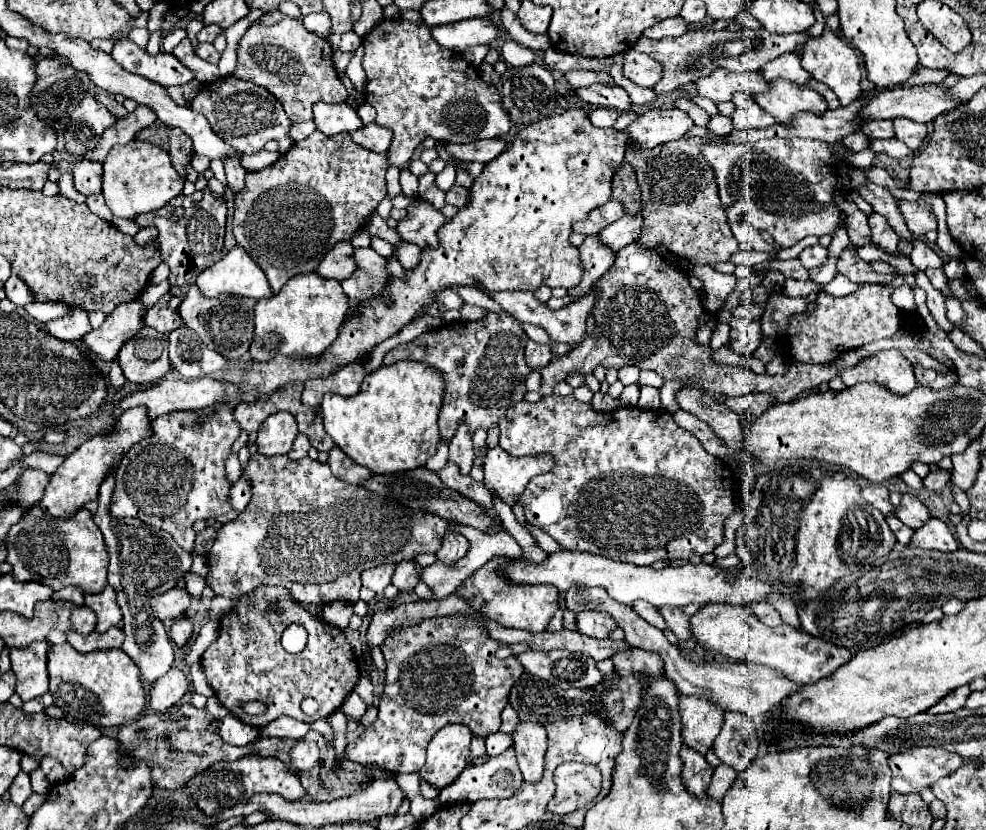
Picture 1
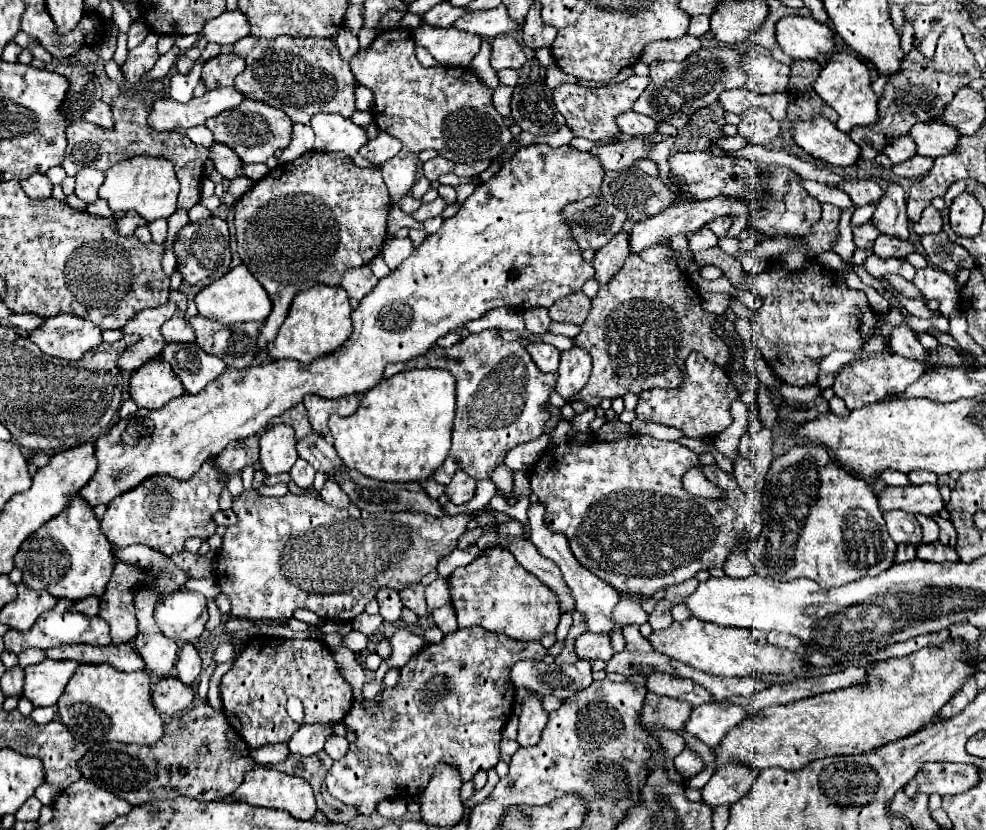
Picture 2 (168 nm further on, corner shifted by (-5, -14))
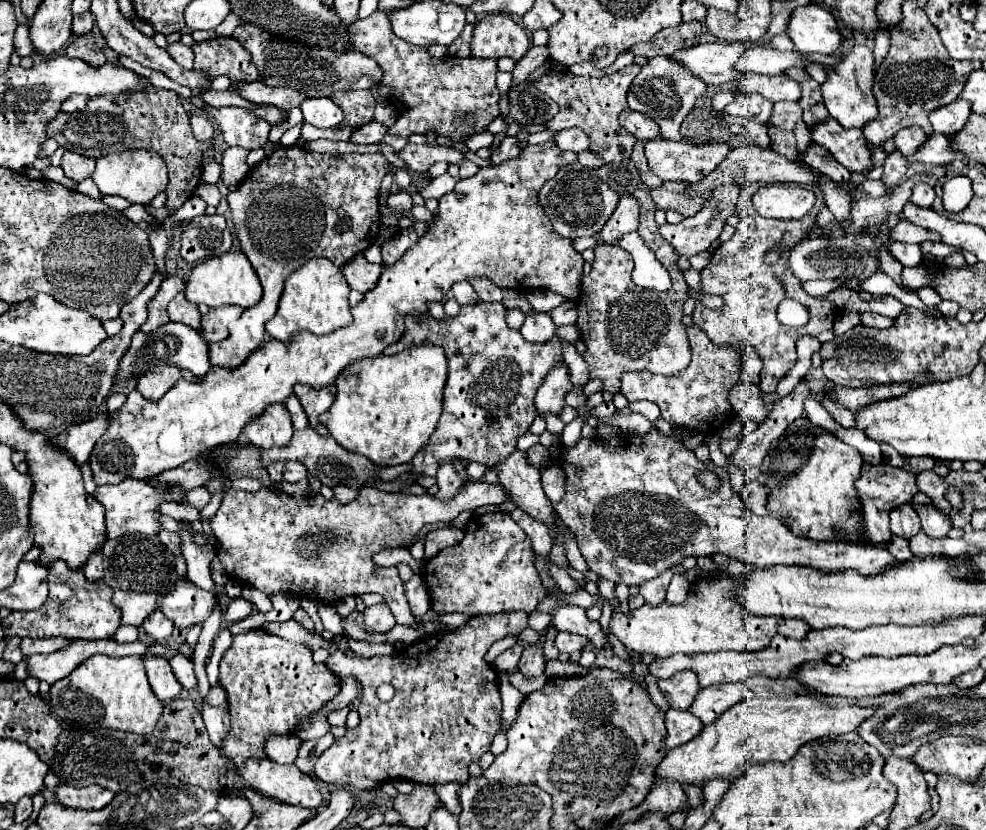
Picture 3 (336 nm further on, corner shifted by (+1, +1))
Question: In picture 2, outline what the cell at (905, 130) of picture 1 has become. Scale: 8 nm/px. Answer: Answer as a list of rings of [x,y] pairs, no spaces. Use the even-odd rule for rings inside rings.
[[[932,120],[932,122],[924,122],[924,124],[916,124],[916,128],[912,128],[910,136],[916,140],[918,146],[918,154],[920,156],[944,156],[950,154],[960,140],[960,132],[958,128],[944,124],[940,120]]]

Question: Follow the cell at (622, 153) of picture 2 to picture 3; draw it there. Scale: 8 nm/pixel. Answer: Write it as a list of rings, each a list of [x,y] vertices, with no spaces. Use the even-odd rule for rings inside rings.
[[[564,129],[558,131],[558,135],[554,137],[556,145],[564,151],[574,151],[574,153],[582,153],[590,149],[590,137],[582,131],[582,129]]]

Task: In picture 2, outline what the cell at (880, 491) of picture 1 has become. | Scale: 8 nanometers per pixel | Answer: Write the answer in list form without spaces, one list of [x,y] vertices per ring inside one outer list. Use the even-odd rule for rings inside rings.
[[[888,512],[888,516],[884,516],[886,526],[888,526],[888,534],[896,544],[908,542],[918,546],[922,540],[922,530],[920,524],[916,520],[916,516],[906,514],[906,512]]]

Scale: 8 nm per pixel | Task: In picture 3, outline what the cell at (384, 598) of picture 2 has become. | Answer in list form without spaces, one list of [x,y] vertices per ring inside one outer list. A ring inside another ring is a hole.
[[[378,603],[378,605],[372,605],[368,607],[364,613],[364,625],[368,631],[378,631],[378,633],[384,633],[388,629],[392,629],[396,625],[394,621],[394,615],[390,613],[390,607],[384,603]]]

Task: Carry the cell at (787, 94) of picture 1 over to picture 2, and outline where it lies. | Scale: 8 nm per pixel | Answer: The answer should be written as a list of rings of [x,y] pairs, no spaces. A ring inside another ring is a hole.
[[[808,120],[792,126],[792,136],[796,144],[816,160],[824,160],[832,166],[854,166],[860,160],[860,148],[836,132],[836,124],[828,120]]]

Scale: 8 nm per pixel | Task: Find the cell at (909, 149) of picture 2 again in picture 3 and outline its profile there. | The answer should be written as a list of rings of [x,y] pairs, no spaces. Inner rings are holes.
[[[912,125],[910,129],[900,129],[894,135],[894,141],[896,141],[896,149],[902,151],[902,155],[910,157],[926,141],[926,133],[922,133],[922,129],[918,129],[918,127]]]

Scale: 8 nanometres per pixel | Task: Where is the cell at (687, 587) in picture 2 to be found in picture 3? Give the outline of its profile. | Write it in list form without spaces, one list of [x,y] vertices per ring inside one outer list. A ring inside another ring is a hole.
[[[668,569],[668,571],[662,573],[658,579],[650,579],[650,581],[646,581],[646,583],[640,587],[640,595],[646,599],[648,605],[654,605],[654,607],[656,607],[656,605],[660,605],[660,603],[664,601],[666,589],[668,589],[672,577],[674,577],[674,571]]]

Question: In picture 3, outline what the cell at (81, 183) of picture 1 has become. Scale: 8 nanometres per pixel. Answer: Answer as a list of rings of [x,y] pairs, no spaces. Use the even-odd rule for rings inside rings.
[[[66,151],[64,157],[62,157],[60,167],[64,169],[64,173],[66,173],[68,179],[80,183],[80,181],[88,179],[88,177],[94,173],[94,163],[96,163],[96,161],[94,161],[92,157],[84,157],[84,155]]]

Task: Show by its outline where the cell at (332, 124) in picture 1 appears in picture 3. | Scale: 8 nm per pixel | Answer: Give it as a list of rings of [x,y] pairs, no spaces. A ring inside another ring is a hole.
[[[328,97],[322,99],[304,99],[300,105],[304,113],[304,121],[318,127],[318,129],[328,129],[328,127],[338,127],[344,121],[342,109]]]

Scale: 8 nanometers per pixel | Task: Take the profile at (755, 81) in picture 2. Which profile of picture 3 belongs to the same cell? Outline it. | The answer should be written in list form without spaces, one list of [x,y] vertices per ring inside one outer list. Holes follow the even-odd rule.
[[[700,43],[674,53],[674,59],[706,83],[720,85],[742,77],[742,73],[734,73],[734,61],[742,57],[742,49],[746,49],[746,43]]]

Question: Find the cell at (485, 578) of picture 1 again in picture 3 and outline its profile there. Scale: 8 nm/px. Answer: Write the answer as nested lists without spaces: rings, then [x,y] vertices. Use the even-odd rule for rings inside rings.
[[[504,511],[472,515],[466,525],[466,537],[426,561],[422,579],[428,585],[434,613],[532,613],[542,597],[546,597],[546,587],[534,569],[532,543]]]

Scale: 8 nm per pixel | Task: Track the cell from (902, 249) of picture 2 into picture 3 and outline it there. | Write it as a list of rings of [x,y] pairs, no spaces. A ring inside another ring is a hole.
[[[902,219],[894,229],[890,229],[890,233],[894,233],[894,241],[900,241],[900,243],[920,243],[926,239],[940,241],[940,237],[936,233],[930,233],[906,219]]]

